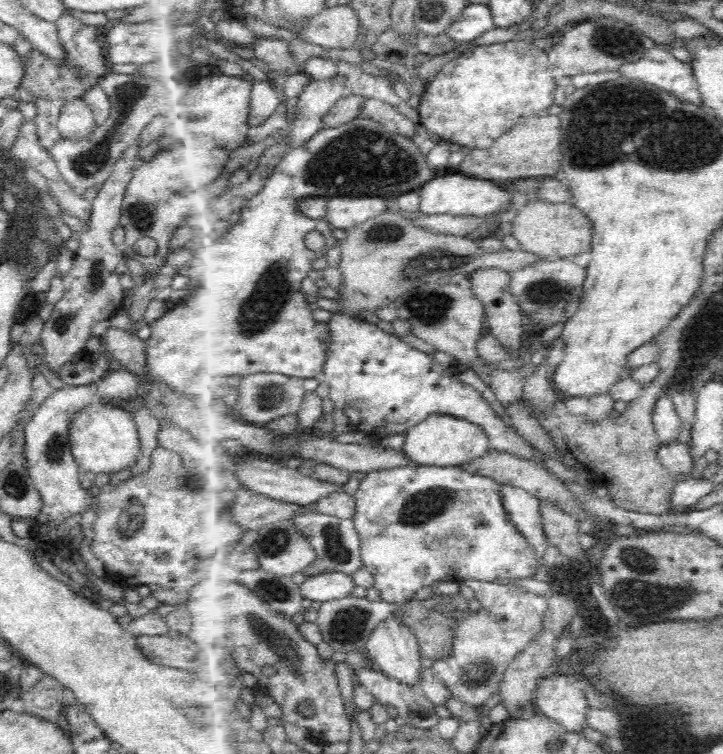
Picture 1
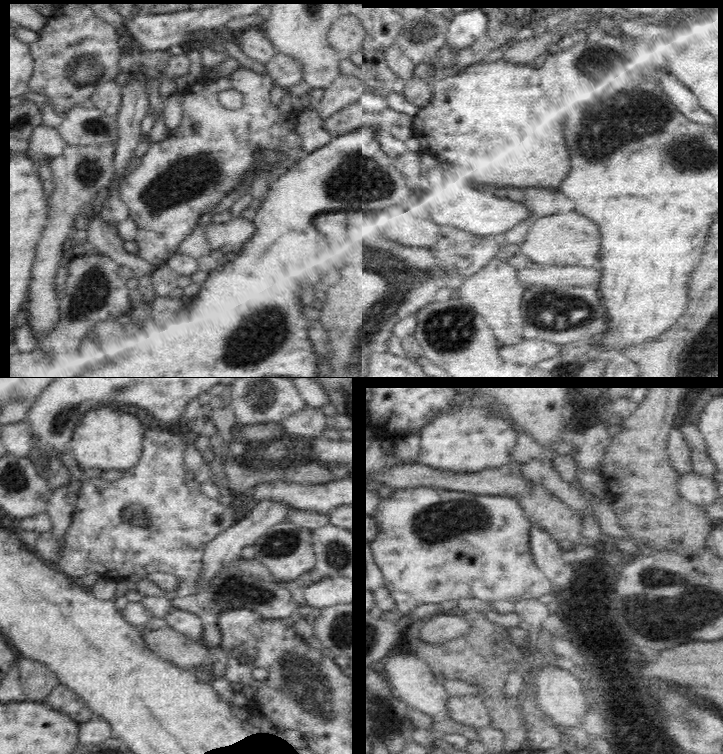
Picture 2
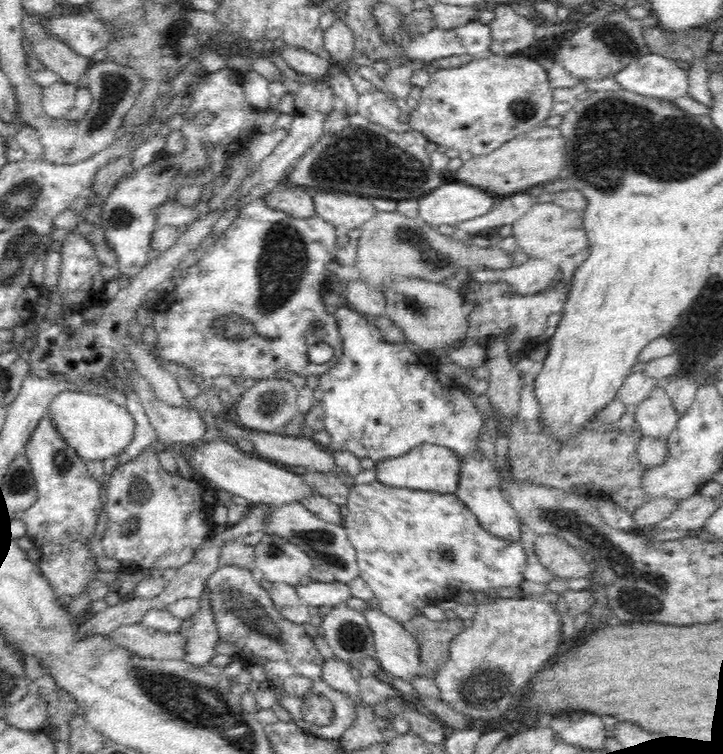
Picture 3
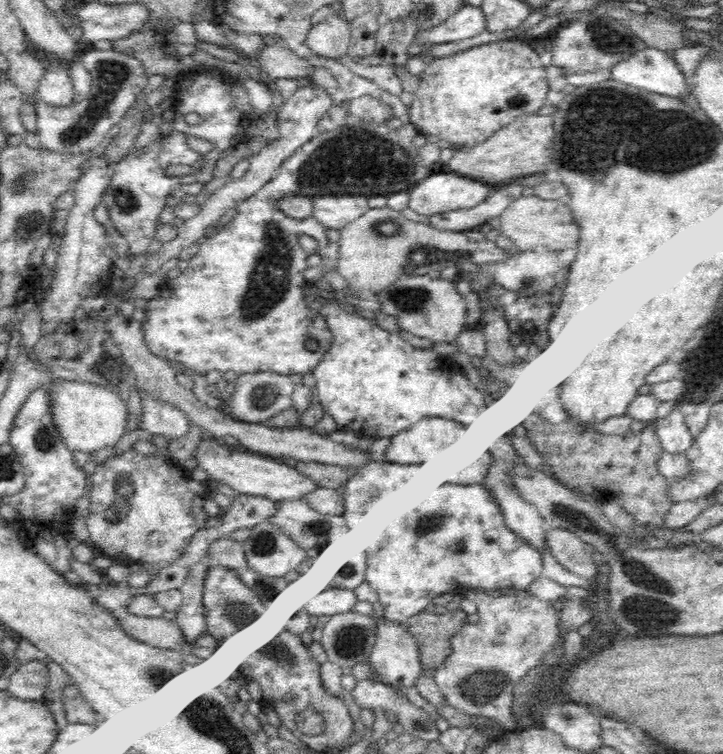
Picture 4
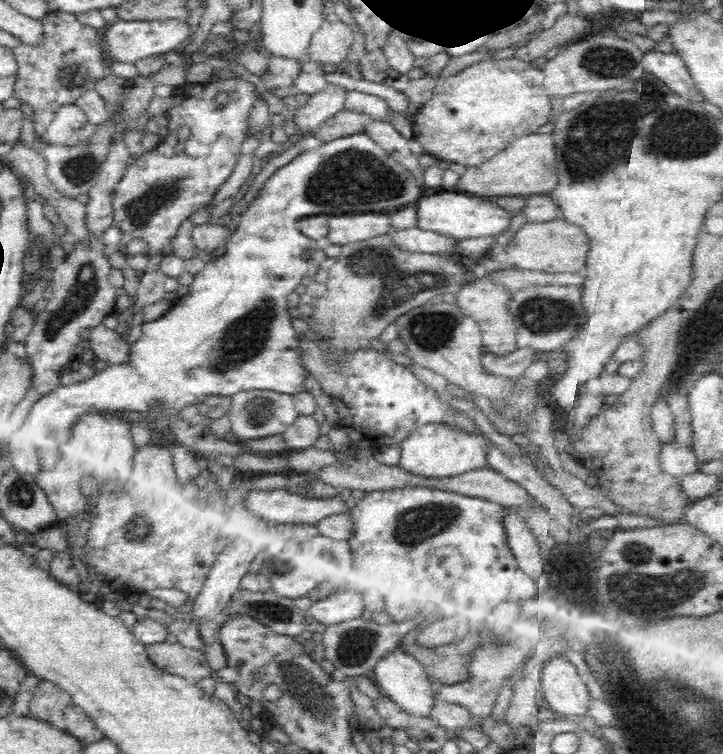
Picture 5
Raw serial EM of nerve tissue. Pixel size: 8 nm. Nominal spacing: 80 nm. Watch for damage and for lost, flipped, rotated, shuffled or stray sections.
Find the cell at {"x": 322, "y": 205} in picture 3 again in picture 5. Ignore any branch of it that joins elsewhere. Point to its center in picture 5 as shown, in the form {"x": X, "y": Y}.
{"x": 350, "y": 229}

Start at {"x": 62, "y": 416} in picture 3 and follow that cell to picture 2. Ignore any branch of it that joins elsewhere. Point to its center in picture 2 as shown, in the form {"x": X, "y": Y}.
{"x": 105, "y": 440}

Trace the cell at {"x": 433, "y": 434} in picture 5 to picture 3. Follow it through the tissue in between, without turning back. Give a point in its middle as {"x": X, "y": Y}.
{"x": 429, "y": 468}

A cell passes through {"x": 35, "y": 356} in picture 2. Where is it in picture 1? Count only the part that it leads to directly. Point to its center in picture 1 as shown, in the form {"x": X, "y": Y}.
{"x": 0, "y": 416}

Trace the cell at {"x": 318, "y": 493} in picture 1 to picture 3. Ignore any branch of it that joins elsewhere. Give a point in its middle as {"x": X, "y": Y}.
{"x": 232, "y": 473}

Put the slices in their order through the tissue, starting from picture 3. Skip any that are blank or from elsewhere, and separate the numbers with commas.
3, 4, 1, 5, 2

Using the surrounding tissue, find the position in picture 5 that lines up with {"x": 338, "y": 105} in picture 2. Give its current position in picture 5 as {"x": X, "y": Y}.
{"x": 326, "y": 109}

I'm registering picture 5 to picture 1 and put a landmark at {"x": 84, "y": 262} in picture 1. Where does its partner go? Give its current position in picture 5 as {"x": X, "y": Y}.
{"x": 75, "y": 264}

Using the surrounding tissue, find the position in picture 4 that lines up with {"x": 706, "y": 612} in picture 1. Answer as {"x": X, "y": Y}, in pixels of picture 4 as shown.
{"x": 713, "y": 628}

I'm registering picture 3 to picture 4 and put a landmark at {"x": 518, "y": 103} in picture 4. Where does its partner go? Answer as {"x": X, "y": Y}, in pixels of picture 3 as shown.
{"x": 526, "y": 114}

